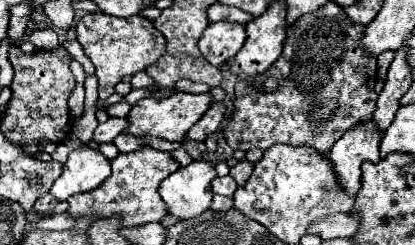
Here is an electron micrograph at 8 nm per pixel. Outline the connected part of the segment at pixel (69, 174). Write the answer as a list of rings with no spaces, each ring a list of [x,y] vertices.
[[[89,146],[73,150],[63,164],[63,174],[53,182],[51,194],[57,200],[67,200],[73,194],[95,190],[111,174],[109,160]]]

